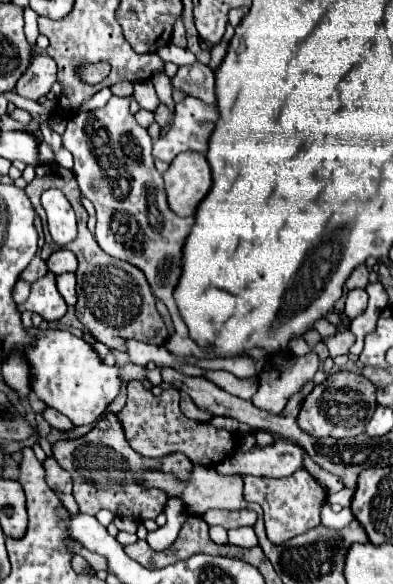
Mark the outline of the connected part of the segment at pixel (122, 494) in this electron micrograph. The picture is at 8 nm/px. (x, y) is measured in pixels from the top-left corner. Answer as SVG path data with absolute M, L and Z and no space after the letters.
M104 412L100 422L82 438L58 440L52 444L52 456L60 466L72 474L74 480L74 500L80 512L96 514L106 508L116 516L132 518L136 522L146 518L156 518L166 506L166 494L158 488L146 488L138 482L148 470L174 474L180 480L188 478L188 458L184 454L166 454L162 458L144 458L130 448L122 434L122 422L114 412Z

